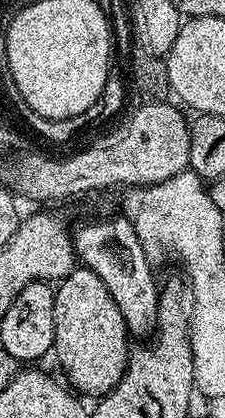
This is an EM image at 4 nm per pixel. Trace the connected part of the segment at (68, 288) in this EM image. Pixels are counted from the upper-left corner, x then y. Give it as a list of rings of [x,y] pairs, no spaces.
[[[87,268],[73,269],[60,279],[54,293],[54,355],[68,373],[67,385],[81,395],[109,394],[128,369],[130,353],[130,335],[114,296]]]

